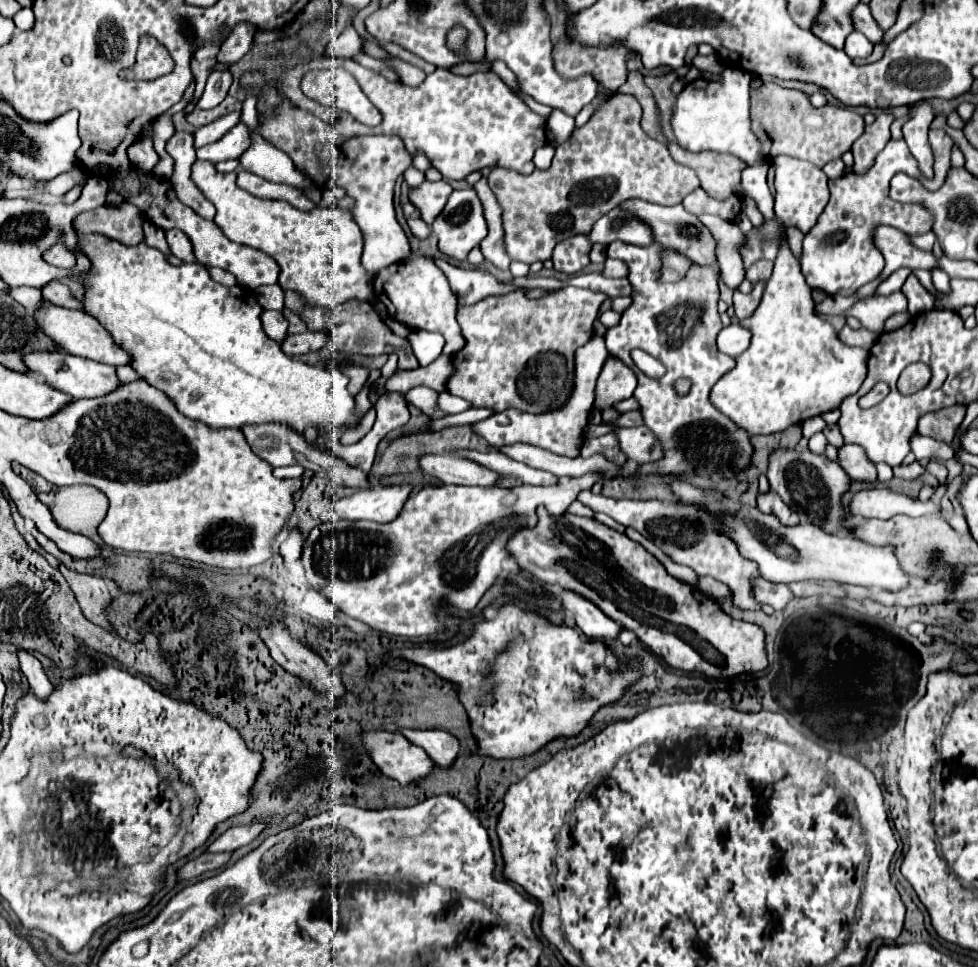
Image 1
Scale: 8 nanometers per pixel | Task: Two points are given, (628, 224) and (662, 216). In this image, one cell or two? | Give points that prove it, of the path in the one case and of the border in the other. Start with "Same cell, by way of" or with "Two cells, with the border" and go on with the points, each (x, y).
Two cells, with the border (621, 207), (631, 211), (634, 215), (640, 216), (640, 219), (645, 220), (652, 228), (658, 244)

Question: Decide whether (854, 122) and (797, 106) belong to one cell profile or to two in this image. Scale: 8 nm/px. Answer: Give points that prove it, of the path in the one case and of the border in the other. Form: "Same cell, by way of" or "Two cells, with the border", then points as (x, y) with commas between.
Same cell, by way of (819, 112)

